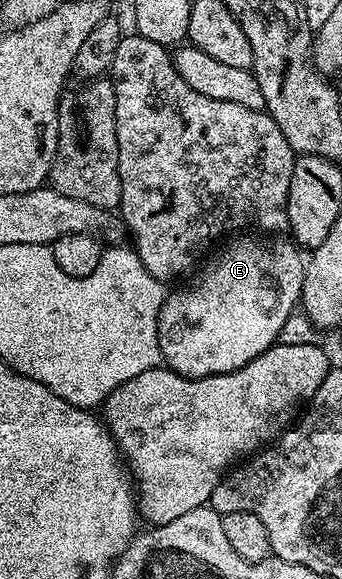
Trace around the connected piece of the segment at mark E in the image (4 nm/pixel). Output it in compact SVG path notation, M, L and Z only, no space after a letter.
M240 234L232 239L236 238L225 248L217 247L203 261L204 269L189 284L182 285L177 292L169 291L164 297L158 318L160 355L163 363L179 376L202 378L226 374L246 366L281 339L280 331L283 330L284 323L291 318L295 308L297 311L300 304L306 263L301 249L291 239L280 234L271 238Z

